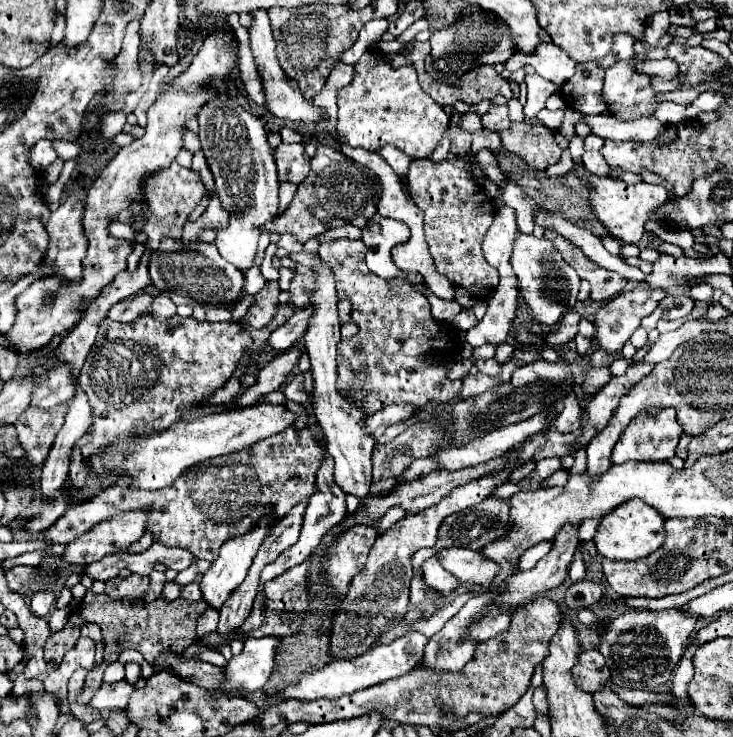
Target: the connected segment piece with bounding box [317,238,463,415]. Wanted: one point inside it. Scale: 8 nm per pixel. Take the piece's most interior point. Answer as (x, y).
(382, 365)

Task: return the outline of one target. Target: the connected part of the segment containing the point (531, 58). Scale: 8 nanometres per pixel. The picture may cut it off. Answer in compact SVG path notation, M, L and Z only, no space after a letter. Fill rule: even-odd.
M539 44L533 52L517 52L511 60L507 60L507 70L515 72L525 66L533 66L539 76L563 86L563 80L569 80L575 74L575 60L567 56L567 52L559 46Z

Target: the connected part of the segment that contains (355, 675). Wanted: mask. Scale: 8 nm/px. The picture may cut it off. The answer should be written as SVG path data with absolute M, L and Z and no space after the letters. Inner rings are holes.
M409 632L401 638L395 638L389 644L379 644L377 648L371 648L367 654L357 656L355 660L331 660L327 666L323 666L317 672L307 674L303 680L299 680L293 686L287 686L283 692L279 692L279 698L299 698L299 700L317 700L317 698L339 698L345 694L353 694L357 690L381 684L385 680L403 676L411 672L417 664L421 664L423 650L427 646L429 638L419 632Z

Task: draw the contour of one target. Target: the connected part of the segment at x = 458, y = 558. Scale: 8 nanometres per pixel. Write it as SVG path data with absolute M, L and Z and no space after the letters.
M467 548L439 550L439 560L443 560L443 568L449 568L449 572L459 576L459 580L473 582L483 588L489 588L489 584L501 570L499 564L485 558L481 552L473 552Z

